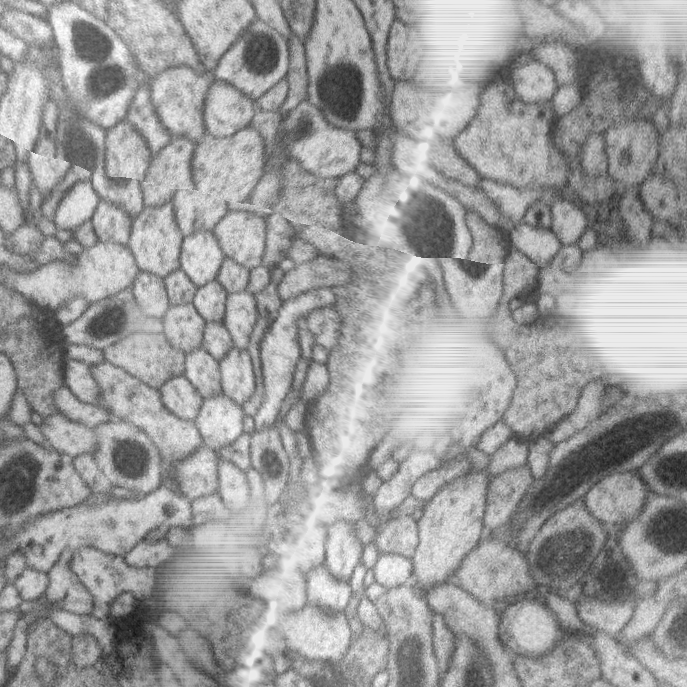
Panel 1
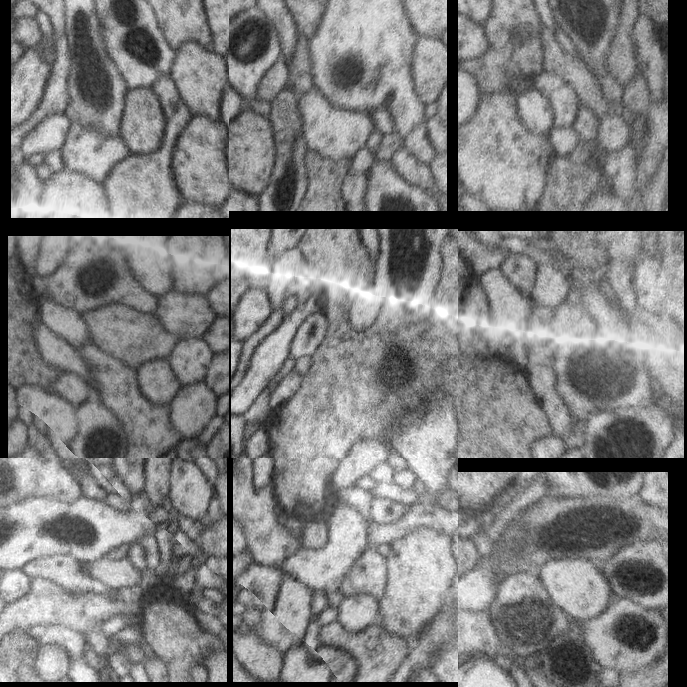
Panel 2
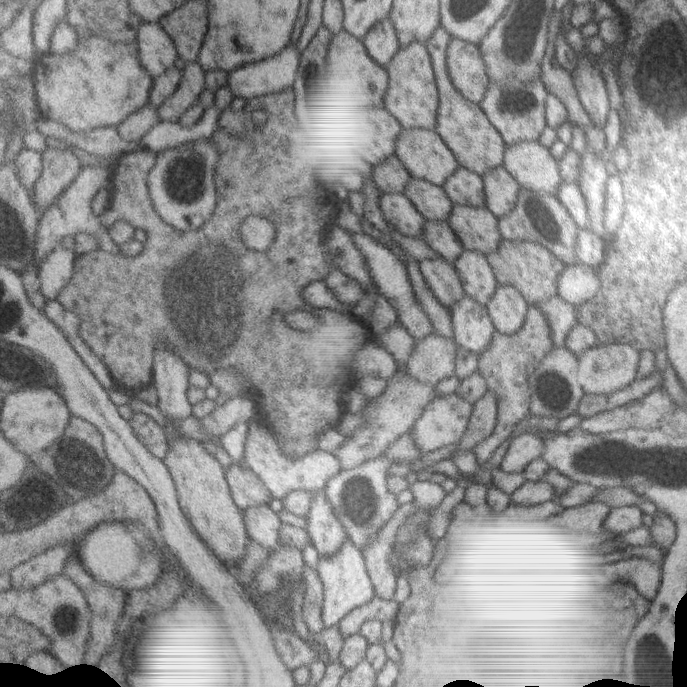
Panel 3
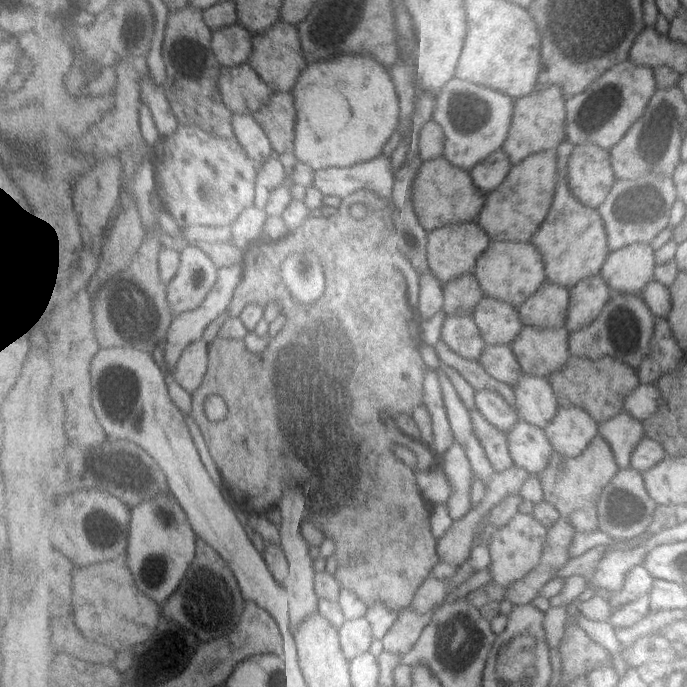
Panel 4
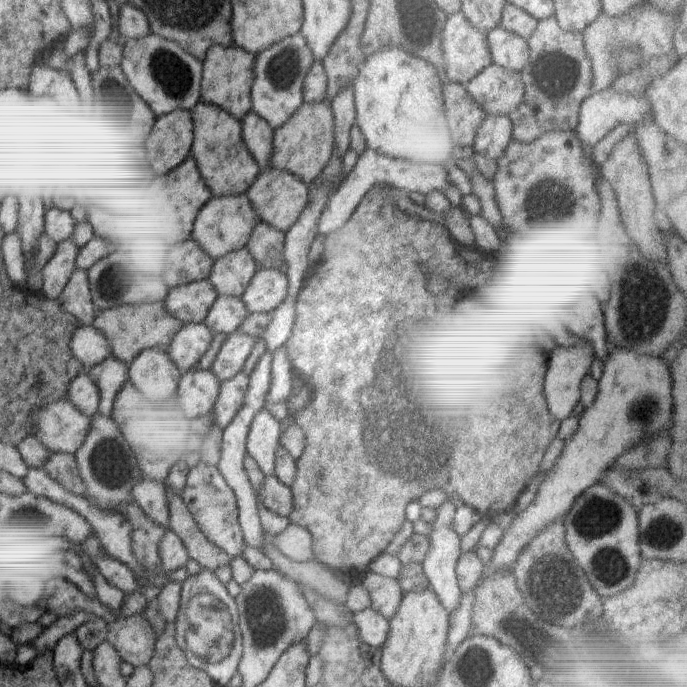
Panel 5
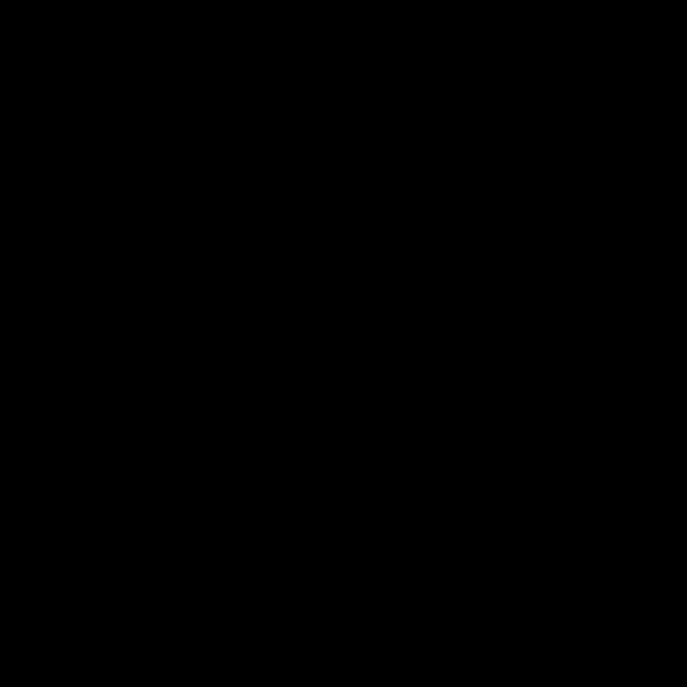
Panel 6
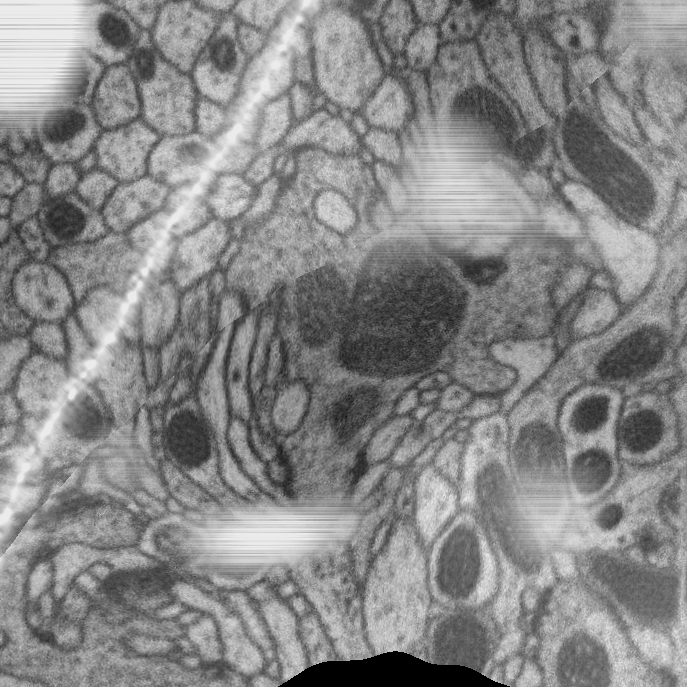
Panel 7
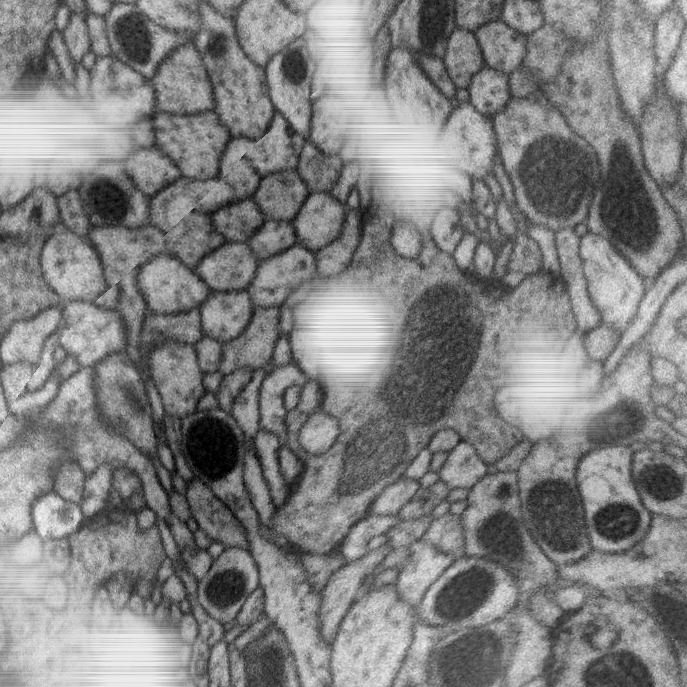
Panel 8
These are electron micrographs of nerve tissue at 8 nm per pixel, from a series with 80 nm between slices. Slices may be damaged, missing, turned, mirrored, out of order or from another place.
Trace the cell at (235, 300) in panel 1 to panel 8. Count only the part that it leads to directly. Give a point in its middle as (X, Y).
(322, 217)

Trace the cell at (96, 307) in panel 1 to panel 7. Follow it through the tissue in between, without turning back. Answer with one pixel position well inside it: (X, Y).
(66, 221)

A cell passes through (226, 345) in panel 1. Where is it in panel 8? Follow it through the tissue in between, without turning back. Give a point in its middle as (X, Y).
(274, 237)

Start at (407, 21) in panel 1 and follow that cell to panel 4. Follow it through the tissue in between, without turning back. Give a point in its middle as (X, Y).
(256, 7)

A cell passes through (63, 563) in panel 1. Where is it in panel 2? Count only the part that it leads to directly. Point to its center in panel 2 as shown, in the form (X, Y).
(45, 604)

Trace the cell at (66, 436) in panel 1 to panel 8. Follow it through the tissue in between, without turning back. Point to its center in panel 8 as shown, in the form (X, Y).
(89, 332)

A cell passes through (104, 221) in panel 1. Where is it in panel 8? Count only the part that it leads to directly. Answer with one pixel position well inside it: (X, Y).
(121, 94)

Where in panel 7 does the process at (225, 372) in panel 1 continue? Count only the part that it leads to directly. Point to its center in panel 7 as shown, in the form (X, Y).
(200, 253)

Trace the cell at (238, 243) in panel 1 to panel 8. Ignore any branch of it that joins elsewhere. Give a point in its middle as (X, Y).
(330, 120)

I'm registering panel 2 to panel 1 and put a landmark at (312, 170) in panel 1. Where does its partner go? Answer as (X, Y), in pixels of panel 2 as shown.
(320, 157)

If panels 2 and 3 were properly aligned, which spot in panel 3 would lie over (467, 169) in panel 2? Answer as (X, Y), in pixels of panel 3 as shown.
(119, 108)

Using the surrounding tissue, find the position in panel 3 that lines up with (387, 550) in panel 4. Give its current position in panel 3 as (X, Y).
(276, 413)

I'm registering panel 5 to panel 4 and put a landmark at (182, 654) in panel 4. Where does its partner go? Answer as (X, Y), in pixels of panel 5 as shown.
(576, 640)

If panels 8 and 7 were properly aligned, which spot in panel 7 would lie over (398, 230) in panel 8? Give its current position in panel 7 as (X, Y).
(326, 200)

